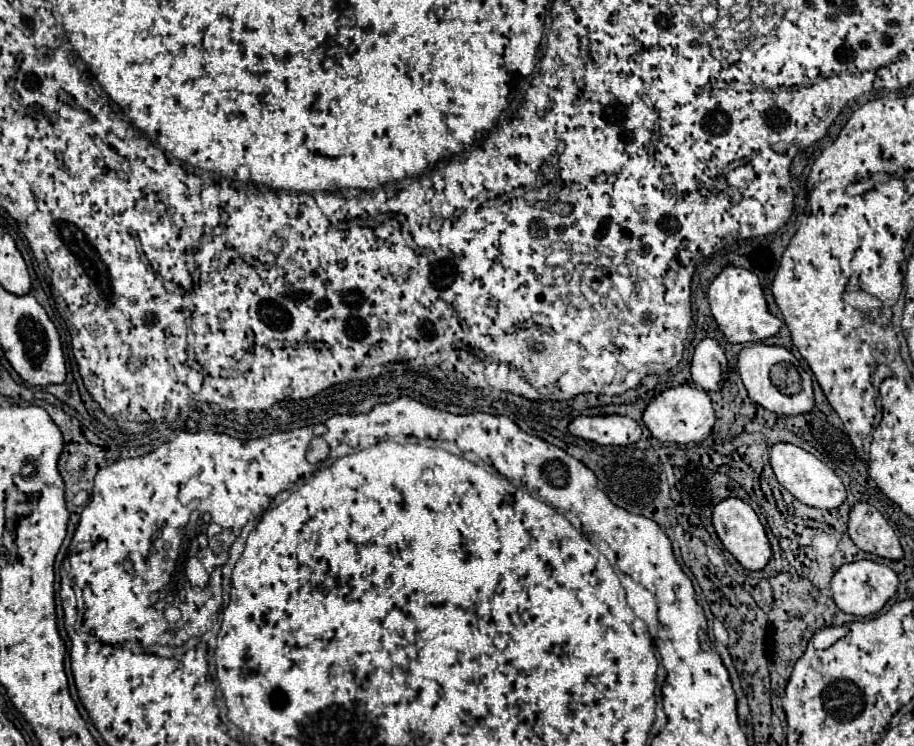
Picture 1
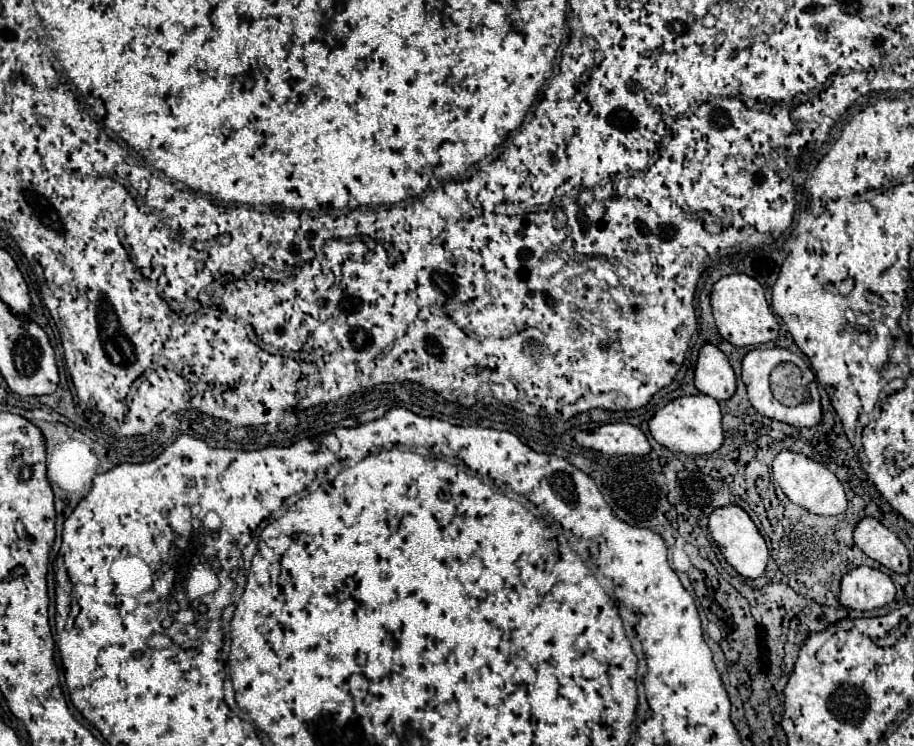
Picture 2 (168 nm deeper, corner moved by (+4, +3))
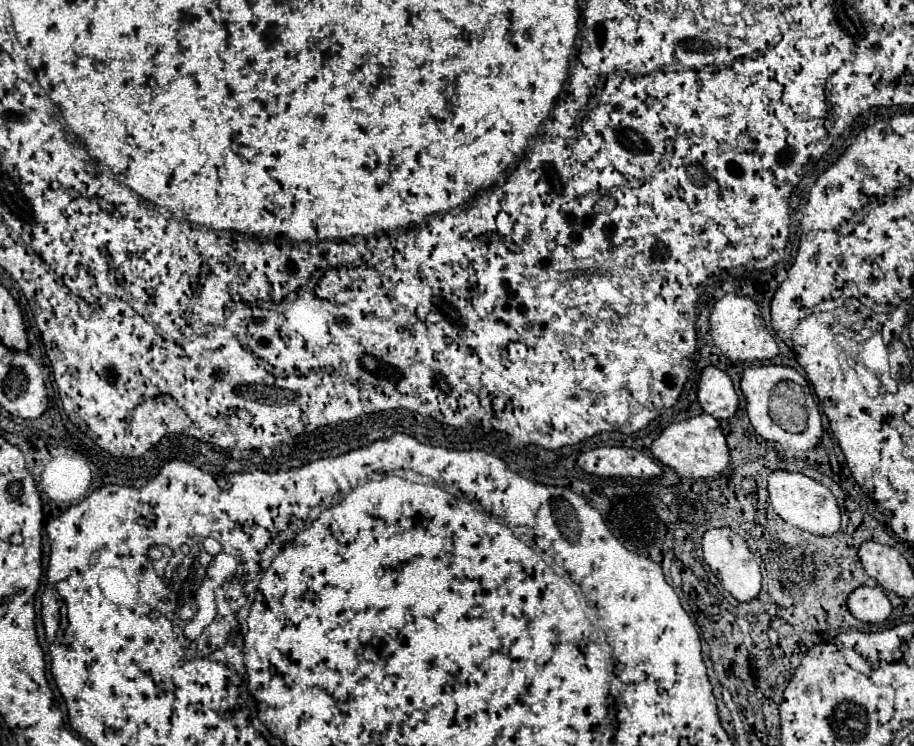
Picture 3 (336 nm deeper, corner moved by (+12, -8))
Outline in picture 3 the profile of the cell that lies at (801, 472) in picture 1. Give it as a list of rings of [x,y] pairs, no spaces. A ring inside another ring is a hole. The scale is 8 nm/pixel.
[[[776,470],[770,474],[768,492],[770,492],[770,504],[774,512],[784,522],[812,534],[822,534],[822,536],[830,536],[840,528],[840,508],[836,504],[836,498],[824,484],[808,478],[806,474]]]

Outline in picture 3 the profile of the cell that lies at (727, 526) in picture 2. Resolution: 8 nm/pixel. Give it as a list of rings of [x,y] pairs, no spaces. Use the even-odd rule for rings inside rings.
[[[712,528],[702,536],[702,550],[704,550],[704,562],[710,566],[712,574],[720,580],[720,584],[738,600],[748,602],[760,592],[760,566],[756,564],[748,544],[730,528]]]

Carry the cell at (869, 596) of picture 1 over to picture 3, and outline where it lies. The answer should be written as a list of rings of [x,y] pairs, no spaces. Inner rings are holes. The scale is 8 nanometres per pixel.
[[[860,586],[848,596],[848,610],[864,622],[884,622],[890,612],[890,600],[884,594],[882,588],[870,588],[870,586]]]

